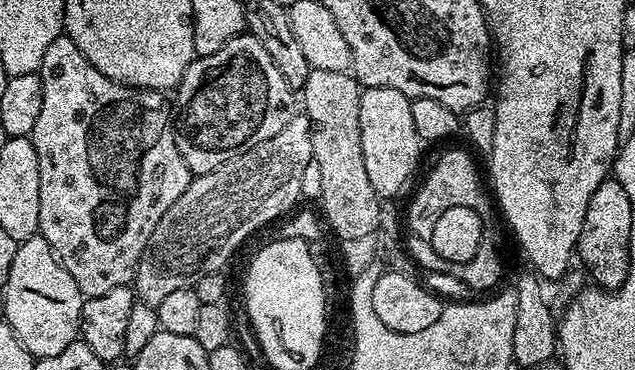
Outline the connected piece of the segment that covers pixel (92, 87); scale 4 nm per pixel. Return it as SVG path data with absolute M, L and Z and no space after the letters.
M64 33L51 41L39 74L43 81L43 110L31 136L39 156L37 230L67 273L75 277L82 296L99 297L99 293L132 284L159 217L183 197L194 174L179 153L175 119L171 111L169 115L169 103L162 92L128 87L103 77L79 53L79 45Z

